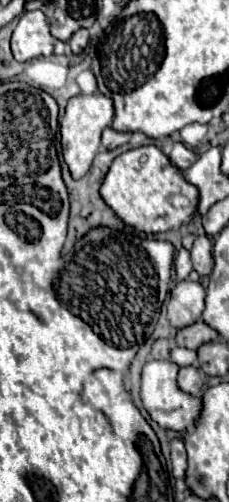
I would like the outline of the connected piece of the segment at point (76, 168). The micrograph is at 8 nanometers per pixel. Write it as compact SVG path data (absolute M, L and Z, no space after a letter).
M77 94L67 102L61 120L61 144L63 158L71 170L73 178L83 178L91 168L91 162L101 146L101 132L113 122L113 100L103 94Z

